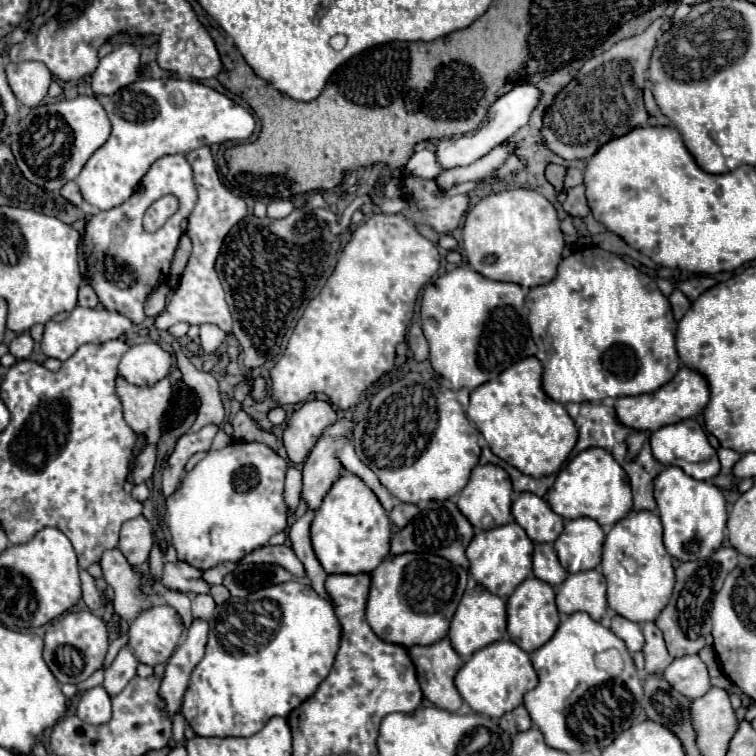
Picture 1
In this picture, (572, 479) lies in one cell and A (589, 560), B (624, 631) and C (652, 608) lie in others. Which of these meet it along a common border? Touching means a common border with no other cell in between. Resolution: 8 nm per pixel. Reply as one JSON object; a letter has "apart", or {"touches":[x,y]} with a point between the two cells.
{"A":{"touches":[587,516]},"B":"apart","C":{"touches":[622,518]}}

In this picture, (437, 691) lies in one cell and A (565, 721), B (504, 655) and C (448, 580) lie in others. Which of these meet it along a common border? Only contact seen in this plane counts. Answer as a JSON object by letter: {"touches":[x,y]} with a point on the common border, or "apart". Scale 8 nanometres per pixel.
{"A":"apart","B":{"touches":[455,683]},"C":{"touches":[427,644]}}

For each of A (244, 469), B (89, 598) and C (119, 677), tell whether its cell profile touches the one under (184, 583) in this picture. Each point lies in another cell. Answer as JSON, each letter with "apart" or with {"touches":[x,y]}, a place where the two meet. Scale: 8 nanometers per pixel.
{"A":{"touches":[191,565]},"B":"apart","C":"apart"}

